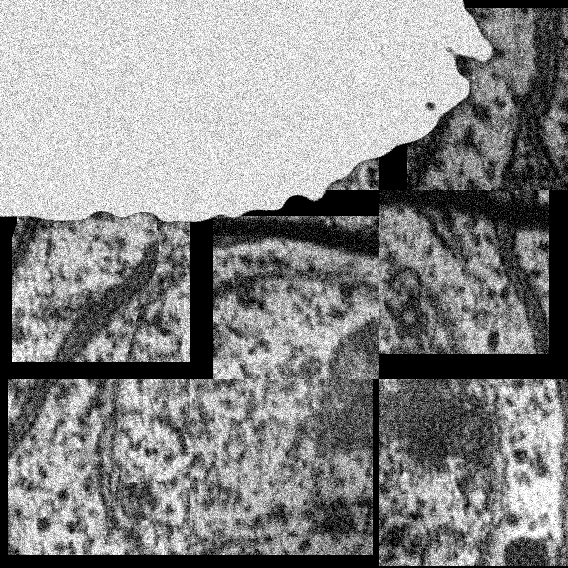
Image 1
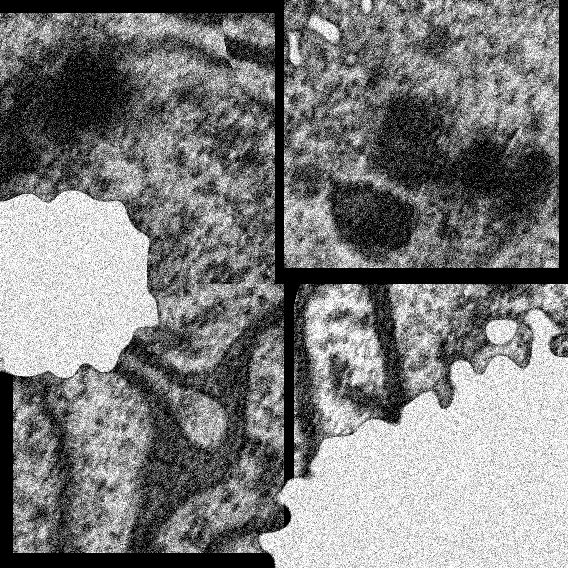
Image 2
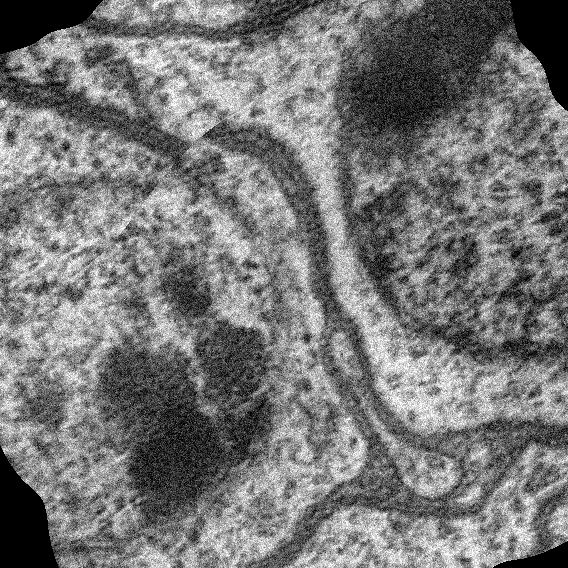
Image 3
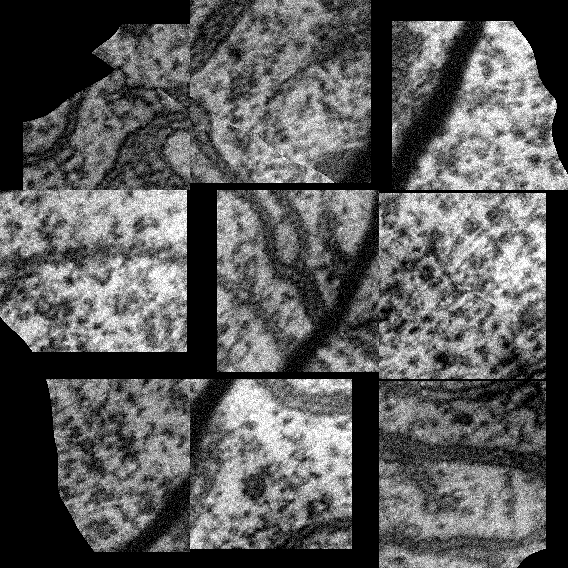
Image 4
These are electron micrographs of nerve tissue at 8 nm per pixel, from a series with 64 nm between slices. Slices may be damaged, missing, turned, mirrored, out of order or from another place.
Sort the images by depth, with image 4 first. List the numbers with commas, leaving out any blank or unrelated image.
4, 2, 1, 3

